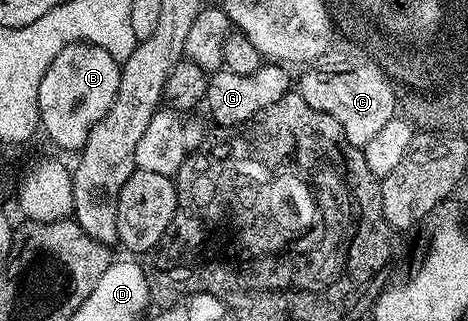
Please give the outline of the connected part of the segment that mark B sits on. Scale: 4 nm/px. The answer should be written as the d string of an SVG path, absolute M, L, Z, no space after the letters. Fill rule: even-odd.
M75 41L73 45L62 47L50 63L50 67L42 75L42 83L38 87L38 111L40 112L39 128L60 149L79 151L84 148L86 139L94 127L110 111L110 103L114 103L114 95L118 95L121 62L115 61L102 47L90 41Z

